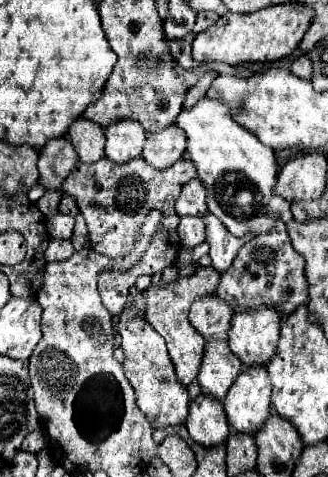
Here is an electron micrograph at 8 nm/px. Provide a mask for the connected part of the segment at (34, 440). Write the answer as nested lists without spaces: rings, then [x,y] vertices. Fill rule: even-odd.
[[[38,427],[36,431],[32,431],[32,433],[26,435],[26,439],[24,439],[24,443],[22,443],[22,451],[38,453],[38,451],[42,451],[46,445],[48,445],[48,437],[44,435],[44,429]]]

